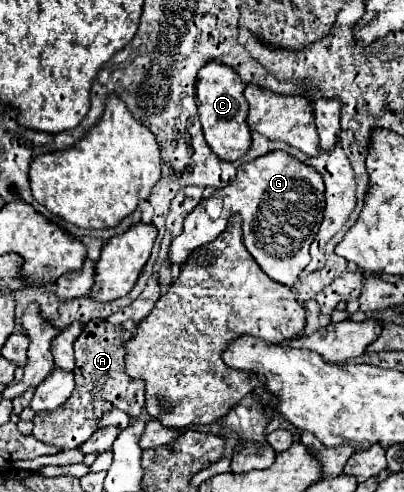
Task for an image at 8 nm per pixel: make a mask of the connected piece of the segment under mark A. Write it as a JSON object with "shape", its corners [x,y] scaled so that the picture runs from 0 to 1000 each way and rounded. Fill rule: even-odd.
{"shape":[[[228,650],[208,663],[203,679],[183,695],[183,724],[188,724],[188,789],[178,805],[134,837],[99,837],[84,846],[79,886],[89,894],[109,894],[114,902],[149,907],[158,915],[193,911],[208,902],[233,878],[238,858],[252,837],[272,829],[297,829],[317,846],[347,846],[356,829],[356,776],[332,772],[307,756],[307,695],[322,691],[322,675],[302,663],[282,663],[267,650]]]}

